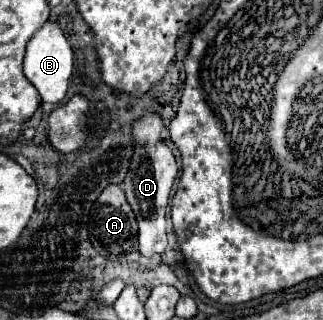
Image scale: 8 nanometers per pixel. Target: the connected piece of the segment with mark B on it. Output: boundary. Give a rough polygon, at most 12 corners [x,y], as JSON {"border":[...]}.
{"border":[[47,22],[29,40],[23,68],[43,102],[61,102],[73,50]]}

